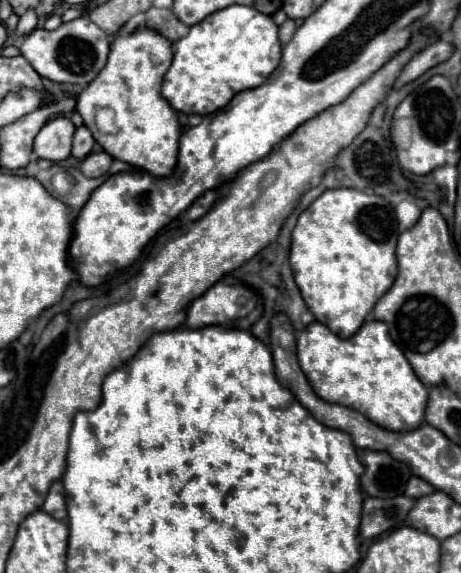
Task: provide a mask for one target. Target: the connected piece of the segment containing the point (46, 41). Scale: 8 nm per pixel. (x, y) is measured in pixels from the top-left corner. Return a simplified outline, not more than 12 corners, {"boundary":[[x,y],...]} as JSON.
{"boundary":[[87,16],[35,28],[21,55],[53,82],[87,86],[109,36]]}

